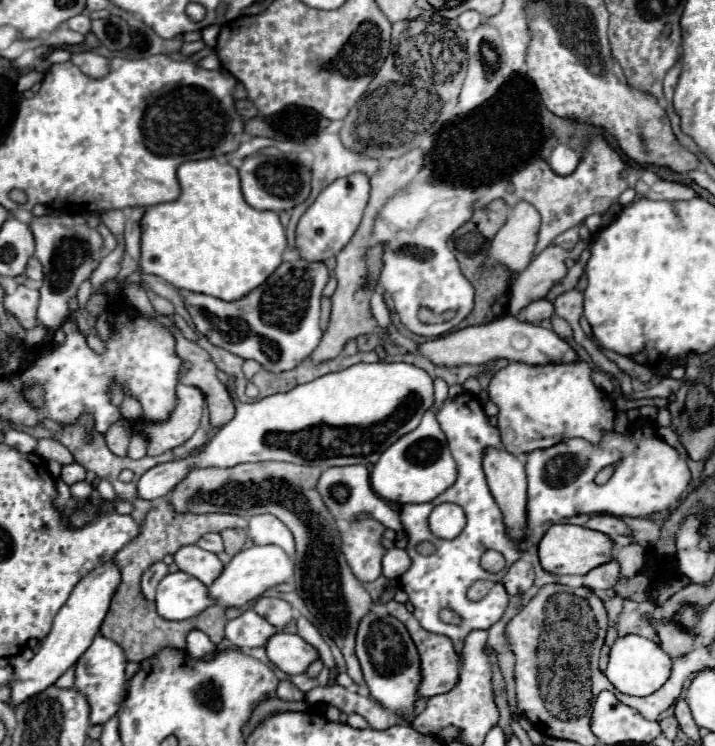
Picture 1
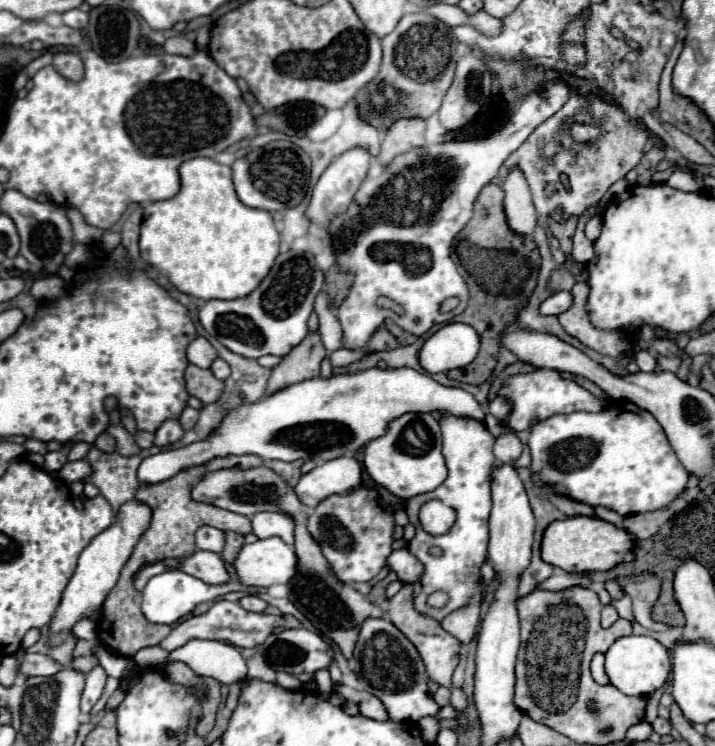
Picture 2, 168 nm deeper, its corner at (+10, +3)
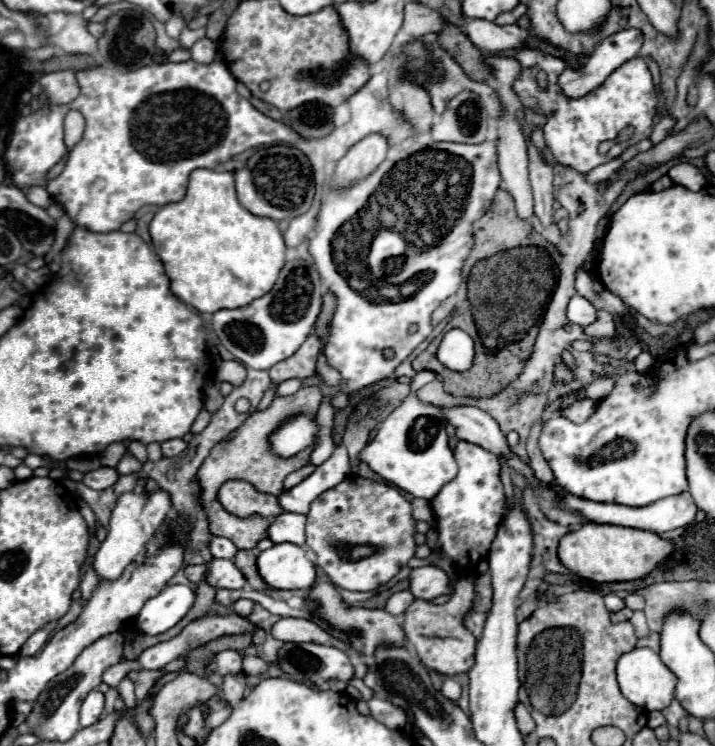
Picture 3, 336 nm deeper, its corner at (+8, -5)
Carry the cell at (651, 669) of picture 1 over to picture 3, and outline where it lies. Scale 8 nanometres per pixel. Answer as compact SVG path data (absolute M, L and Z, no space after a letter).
M634 648L626 654L622 654L616 662L616 678L620 692L634 704L634 706L646 706L646 710L662 710L666 708L674 698L676 688L676 676L674 672L660 660L660 656L652 648Z

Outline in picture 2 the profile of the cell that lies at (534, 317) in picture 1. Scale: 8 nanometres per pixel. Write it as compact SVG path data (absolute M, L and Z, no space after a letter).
M554 292L550 298L546 298L540 306L542 314L562 314L564 310L568 310L568 306L572 306L572 294L570 292Z

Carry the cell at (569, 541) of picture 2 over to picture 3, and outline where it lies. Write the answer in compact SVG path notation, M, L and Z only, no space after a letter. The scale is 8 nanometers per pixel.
M584 522L578 530L570 530L560 538L558 558L560 562L576 576L592 582L622 582L644 578L670 554L670 542L662 540L654 532L612 526L612 524L596 524Z

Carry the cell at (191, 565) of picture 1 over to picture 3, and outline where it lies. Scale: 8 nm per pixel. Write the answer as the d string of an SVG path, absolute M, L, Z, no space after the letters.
M210 560L206 574L204 574L206 582L210 586L218 588L244 588L246 580L242 578L240 570L234 566L232 560Z

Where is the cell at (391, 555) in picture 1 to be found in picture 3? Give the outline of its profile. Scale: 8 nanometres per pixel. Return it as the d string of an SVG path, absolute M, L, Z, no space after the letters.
M438 566L412 568L408 590L410 590L416 598L422 598L422 600L438 598L438 596L450 592L448 576L446 576L446 572L444 572L442 568L438 568Z

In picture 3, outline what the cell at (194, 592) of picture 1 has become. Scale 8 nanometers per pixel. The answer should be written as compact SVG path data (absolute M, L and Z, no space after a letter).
M168 584L158 596L150 598L138 614L138 624L144 634L162 634L176 626L196 602L196 590L184 584Z

